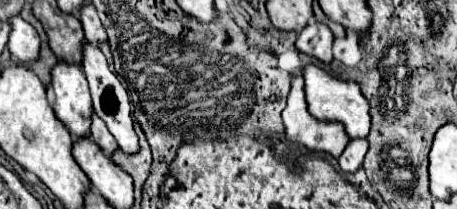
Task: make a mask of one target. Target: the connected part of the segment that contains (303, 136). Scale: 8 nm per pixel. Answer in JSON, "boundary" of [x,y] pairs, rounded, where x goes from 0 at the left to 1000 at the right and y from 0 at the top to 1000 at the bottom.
{"boundary":[[[648,359],[630,455],[630,502],[617,531],[626,675],[652,684],[678,722],[709,722],[726,751],[744,751],[766,675],[753,608],[740,589],[705,589],[683,569],[665,474],[665,378]]]}

